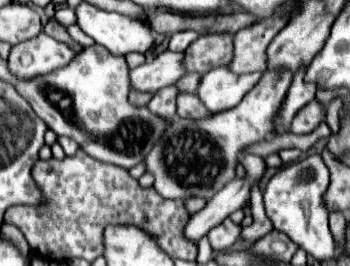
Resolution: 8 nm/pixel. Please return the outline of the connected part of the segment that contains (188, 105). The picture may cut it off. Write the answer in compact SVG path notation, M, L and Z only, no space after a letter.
M179 92L177 94L177 114L183 118L203 118L209 116L205 106L197 100L195 94L189 92Z

